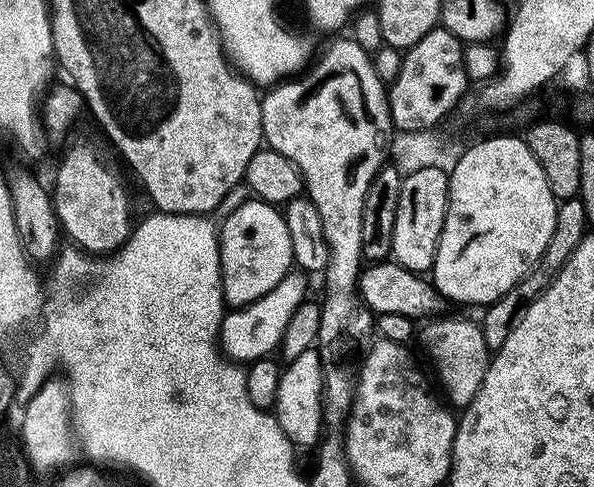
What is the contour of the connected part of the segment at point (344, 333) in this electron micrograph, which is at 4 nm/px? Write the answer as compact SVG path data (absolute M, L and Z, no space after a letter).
M342 38L331 39L334 41L323 50L319 60L317 57L316 63L305 75L271 87L267 91L270 93L262 96L262 134L265 143L269 151L278 152L298 167L308 199L323 219L323 230L330 249L330 261L327 262L324 273L326 302L321 305L322 321L316 343L322 358L324 420L327 425L347 423L354 407L356 373L364 352L362 343L376 332L376 317L363 302L360 291L360 277L364 271L362 235L365 200L378 173L384 168L382 147L385 149L391 143L395 131L394 119L390 113L388 84L387 81L382 81L372 56L355 39L338 39Z

